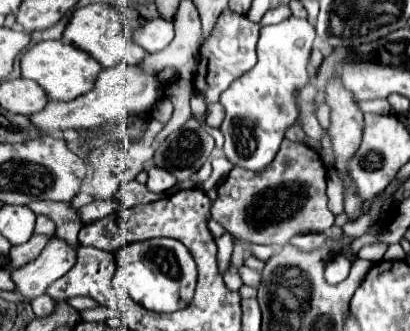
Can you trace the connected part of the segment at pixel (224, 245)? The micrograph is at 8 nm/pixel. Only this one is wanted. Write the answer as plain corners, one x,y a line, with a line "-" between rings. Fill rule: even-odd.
224,231
224,235
220,239
216,239
218,245
218,269
220,275
224,275
230,269
230,257
232,257
232,237
228,231

